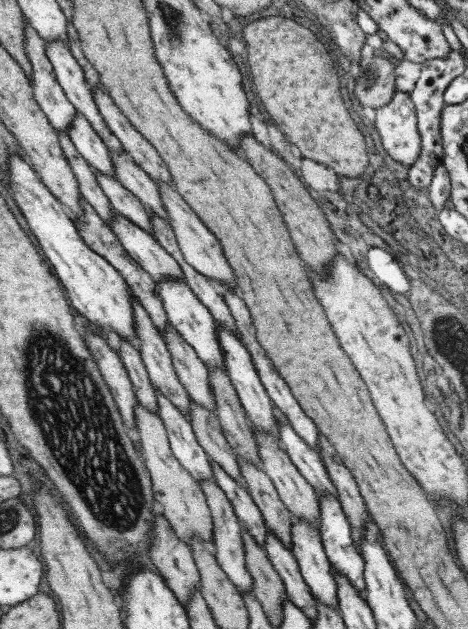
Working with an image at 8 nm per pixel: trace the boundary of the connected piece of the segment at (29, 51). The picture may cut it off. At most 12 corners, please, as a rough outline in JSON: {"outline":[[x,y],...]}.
{"outline":[[26,22],[24,51],[38,105],[56,130],[77,109],[46,55],[46,41]]}

